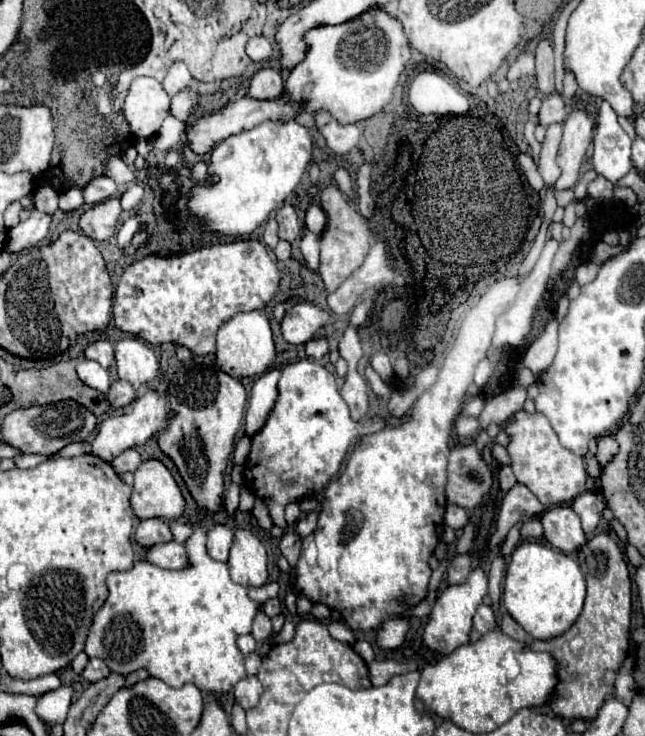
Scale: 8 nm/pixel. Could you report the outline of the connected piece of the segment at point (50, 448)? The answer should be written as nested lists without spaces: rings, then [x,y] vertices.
[[[73,399],[59,401],[53,405],[35,405],[27,409],[17,409],[11,411],[1,425],[1,439],[23,453],[43,453],[43,455],[53,455],[65,445],[73,441],[85,441],[97,425],[97,417],[83,405],[79,405]]]

